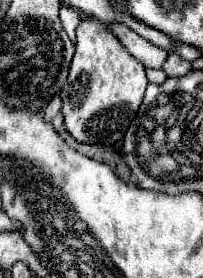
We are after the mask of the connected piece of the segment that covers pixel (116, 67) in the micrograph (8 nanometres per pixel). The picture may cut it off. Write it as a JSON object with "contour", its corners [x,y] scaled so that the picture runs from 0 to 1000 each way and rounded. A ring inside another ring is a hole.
{"contour":[[[409,68],[379,97],[379,169],[350,219],[340,277],[291,335],[310,363],[320,464],[399,514],[507,529],[586,529],[626,450],[704,363],[724,313],[714,241],[586,155],[517,83],[478,68]]]}

